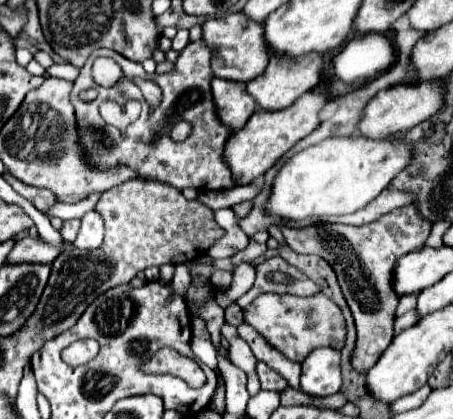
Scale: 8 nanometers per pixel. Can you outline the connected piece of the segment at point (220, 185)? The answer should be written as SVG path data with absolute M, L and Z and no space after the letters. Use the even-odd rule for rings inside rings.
M198 40L198 42L188 44L180 52L178 60L174 62L174 70L170 70L166 74L148 76L140 68L140 64L126 62L128 58L114 54L114 50L106 50L106 48L94 50L94 54L88 58L86 66L80 70L80 76L76 78L74 90L70 94L70 102L76 110L76 120L78 120L78 140L80 140L82 152L86 154L86 162L90 162L90 166L120 166L120 164L130 166L132 170L138 170L138 180L160 180L178 190L184 190L184 188L194 188L194 190L234 188L230 170L228 170L226 162L222 160L222 148L230 136L230 130L226 126L222 126L218 122L218 118L214 118L216 110L214 110L212 94L210 94L210 80L212 80L210 56L212 56L210 48L206 48L206 44L202 40ZM98 56L108 56L108 58L116 60L122 66L126 80L120 80L112 88L104 88L104 86L96 84L92 78L90 66ZM134 76L156 80L158 86L162 88L164 98L162 98L162 104L158 108L154 108L154 112L150 112L148 104L142 98L140 88L132 82ZM86 88L96 88L100 92L98 98L90 104L78 100L78 92L86 90ZM122 90L126 92L124 94L126 100L130 98L130 100L142 102L140 118L136 122L132 122L126 132L120 132L118 128L106 124L98 112L98 106L104 100L116 100L116 102L122 100L122 94L120 94ZM178 122L192 122L192 132L182 142L174 142L170 138L170 130Z

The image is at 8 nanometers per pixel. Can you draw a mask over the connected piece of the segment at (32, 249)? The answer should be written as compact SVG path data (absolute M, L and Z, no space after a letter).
M26 236L24 240L18 240L12 252L6 258L6 264L10 262L42 262L50 264L56 260L60 254L60 246L50 246L42 238L30 238Z

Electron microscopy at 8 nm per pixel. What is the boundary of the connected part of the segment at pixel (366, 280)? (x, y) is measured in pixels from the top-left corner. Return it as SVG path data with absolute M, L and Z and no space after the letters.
M414 204L402 206L402 208L382 216L380 220L376 220L372 224L366 224L366 226L316 224L316 226L308 226L308 228L300 228L300 230L286 228L286 226L280 228L284 238L286 238L286 244L294 252L318 254L326 262L330 262L330 266L336 270L340 288L342 288L342 292L346 296L346 302L348 302L348 306L352 310L352 316L354 316L354 322L356 322L356 330L358 330L356 346L354 346L352 356L350 356L350 366L356 372L370 370L378 362L382 352L388 348L388 344L392 342L392 338L394 338L394 312L396 312L396 306L398 306L398 296L392 290L392 270L394 270L394 264L396 264L396 260L400 256L408 254L408 252L414 252L418 248L424 248L424 242L426 242L426 238L430 234L430 228L432 228L432 224L426 222L424 218L420 218L420 214L418 214Z

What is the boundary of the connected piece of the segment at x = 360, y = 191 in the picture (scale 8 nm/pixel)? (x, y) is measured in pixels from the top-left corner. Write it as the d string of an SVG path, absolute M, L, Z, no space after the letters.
M328 138L284 162L284 166L274 176L272 192L266 202L266 214L294 222L306 218L352 214L372 202L398 174L398 170L406 168L408 160L410 148L400 144L396 138Z

